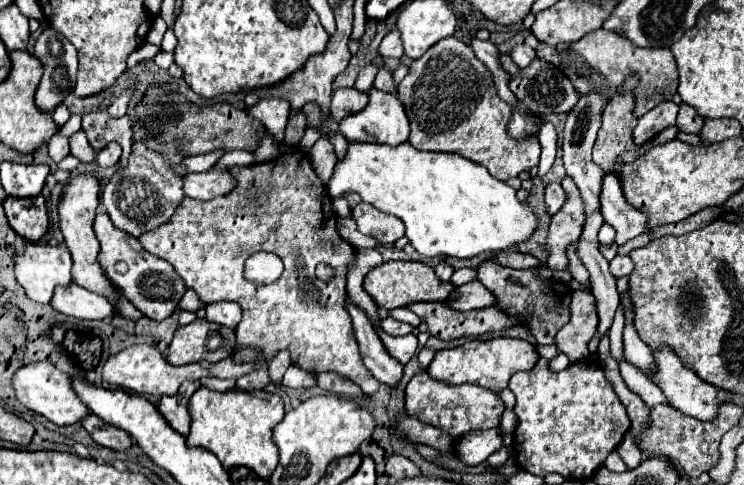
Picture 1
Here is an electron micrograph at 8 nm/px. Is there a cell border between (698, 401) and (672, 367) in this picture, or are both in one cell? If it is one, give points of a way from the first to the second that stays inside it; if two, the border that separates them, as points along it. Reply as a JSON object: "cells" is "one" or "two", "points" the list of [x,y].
{"cells":"one","points":[[694,404],[673,388]]}

